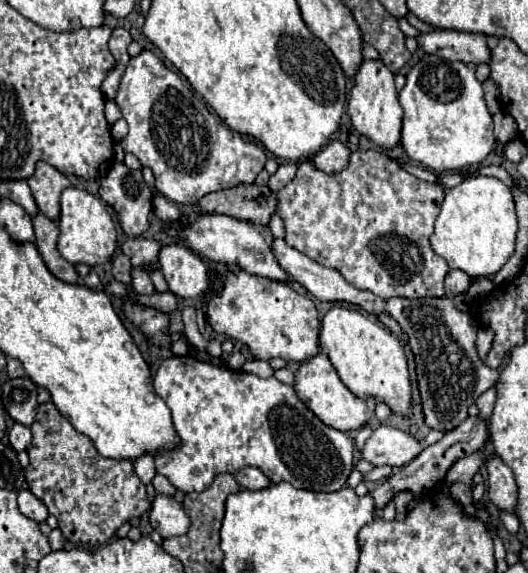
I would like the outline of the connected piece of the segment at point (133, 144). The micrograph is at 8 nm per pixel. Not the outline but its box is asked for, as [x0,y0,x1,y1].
[114,50,264,204]

